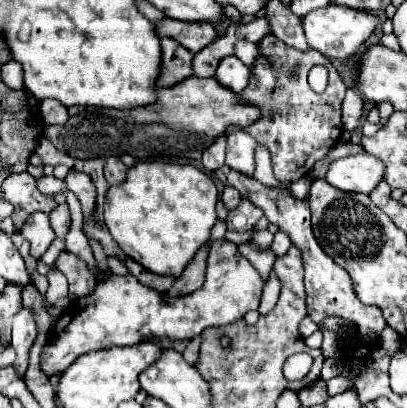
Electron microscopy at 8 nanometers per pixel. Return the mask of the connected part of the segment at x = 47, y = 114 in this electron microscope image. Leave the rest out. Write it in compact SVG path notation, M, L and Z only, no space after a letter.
M42 100L40 114L46 124L64 124L68 120L68 110L58 100Z

